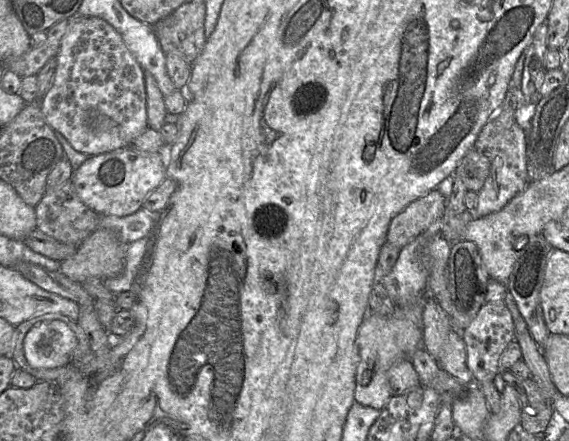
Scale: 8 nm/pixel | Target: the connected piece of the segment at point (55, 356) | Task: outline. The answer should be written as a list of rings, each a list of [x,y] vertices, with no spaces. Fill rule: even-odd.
[[[61,320],[33,326],[25,336],[24,352],[28,363],[37,369],[57,369],[70,362],[78,339]]]

